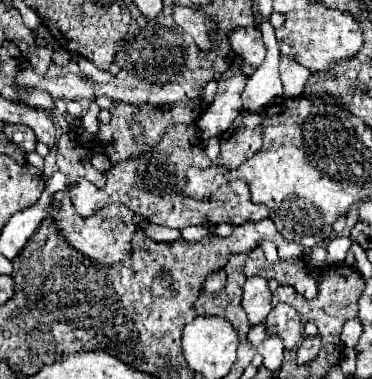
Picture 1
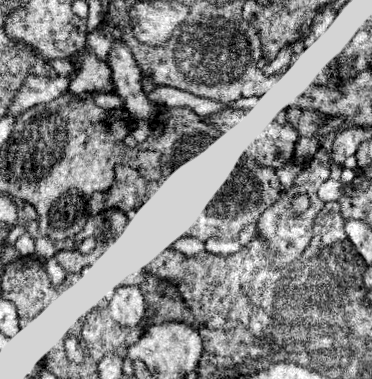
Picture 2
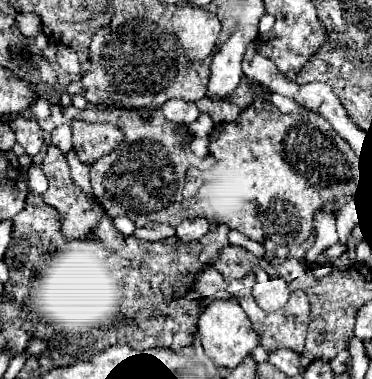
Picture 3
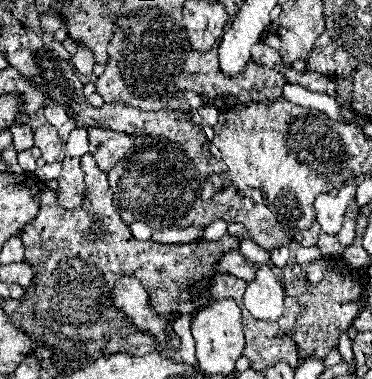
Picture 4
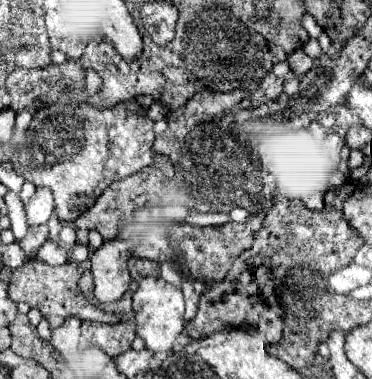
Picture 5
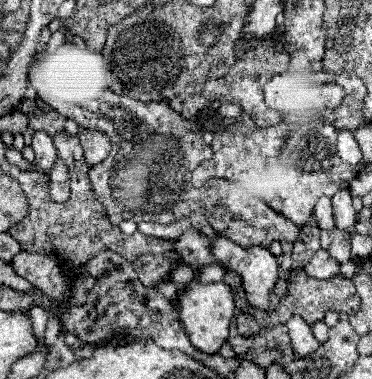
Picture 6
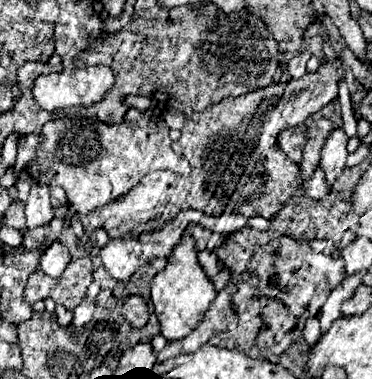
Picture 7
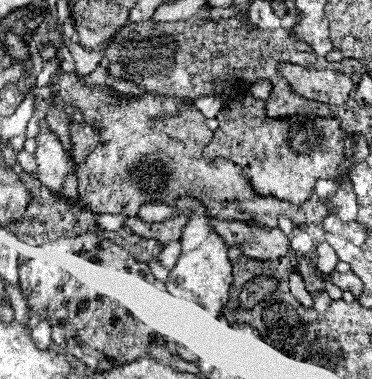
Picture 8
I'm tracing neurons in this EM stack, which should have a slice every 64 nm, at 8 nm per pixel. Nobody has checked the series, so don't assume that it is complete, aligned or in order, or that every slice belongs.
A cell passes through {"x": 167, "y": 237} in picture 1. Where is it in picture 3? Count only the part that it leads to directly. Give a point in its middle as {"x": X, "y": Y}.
{"x": 152, "y": 232}

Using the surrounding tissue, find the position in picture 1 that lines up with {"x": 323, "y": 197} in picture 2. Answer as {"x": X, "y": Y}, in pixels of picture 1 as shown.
{"x": 60, "y": 187}

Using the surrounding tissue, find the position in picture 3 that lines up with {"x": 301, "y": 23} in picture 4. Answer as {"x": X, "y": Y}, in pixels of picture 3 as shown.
{"x": 294, "y": 33}

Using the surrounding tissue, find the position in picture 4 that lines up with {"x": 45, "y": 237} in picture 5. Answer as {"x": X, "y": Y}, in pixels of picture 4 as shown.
{"x": 318, "y": 241}

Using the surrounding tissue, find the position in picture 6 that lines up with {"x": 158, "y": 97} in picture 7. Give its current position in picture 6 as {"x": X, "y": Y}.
{"x": 221, "y": 103}

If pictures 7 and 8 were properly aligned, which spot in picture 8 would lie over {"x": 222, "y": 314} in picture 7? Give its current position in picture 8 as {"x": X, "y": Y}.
{"x": 149, "y": 337}

